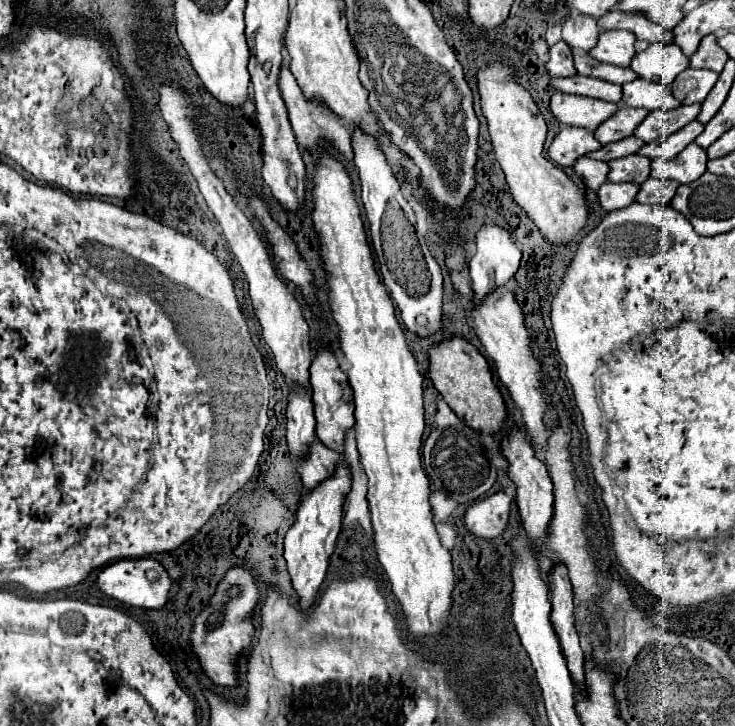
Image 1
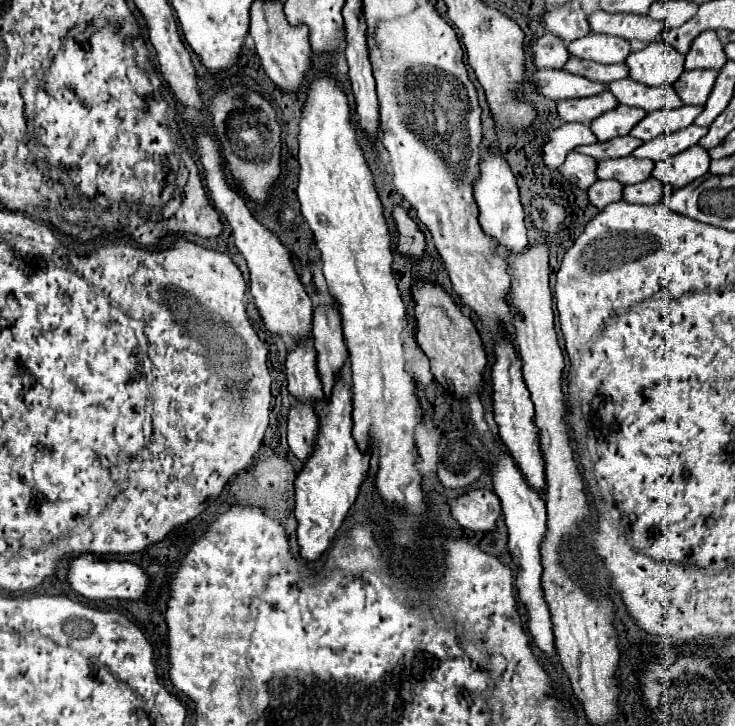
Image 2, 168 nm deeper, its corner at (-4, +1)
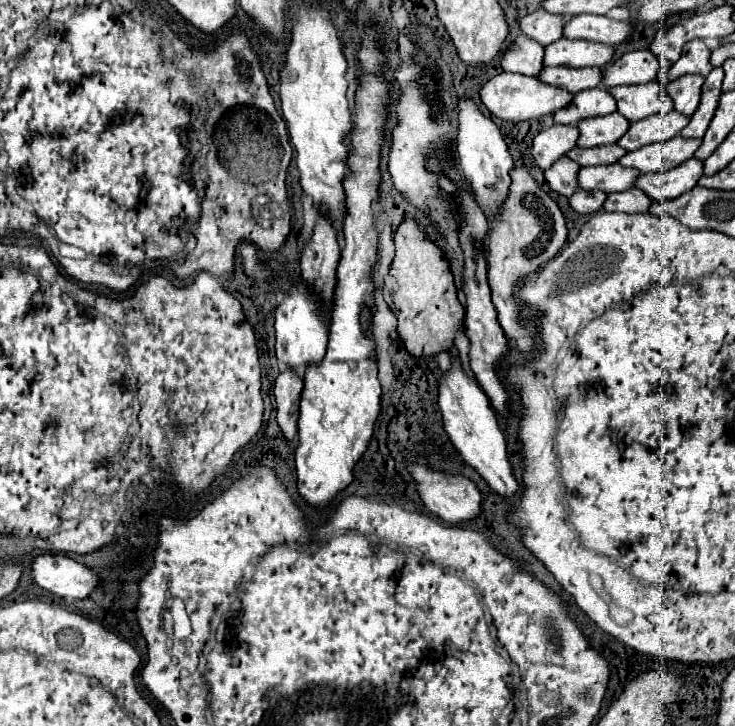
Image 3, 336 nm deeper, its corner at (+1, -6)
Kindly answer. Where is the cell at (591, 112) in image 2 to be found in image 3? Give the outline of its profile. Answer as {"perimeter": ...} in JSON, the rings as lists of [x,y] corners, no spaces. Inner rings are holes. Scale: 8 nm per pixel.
{"perimeter":[[[595,87],[591,91],[575,93],[571,105],[555,113],[555,123],[577,125],[581,119],[609,115],[615,111],[617,111],[617,105],[615,105],[615,99],[609,95],[609,91],[605,87]]]}

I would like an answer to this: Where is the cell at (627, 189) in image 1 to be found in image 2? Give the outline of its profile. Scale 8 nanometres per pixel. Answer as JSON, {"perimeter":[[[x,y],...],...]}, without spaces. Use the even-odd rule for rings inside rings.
{"perimeter":[[[598,180],[588,188],[588,200],[598,208],[606,208],[612,202],[622,200],[622,184],[616,180]]]}

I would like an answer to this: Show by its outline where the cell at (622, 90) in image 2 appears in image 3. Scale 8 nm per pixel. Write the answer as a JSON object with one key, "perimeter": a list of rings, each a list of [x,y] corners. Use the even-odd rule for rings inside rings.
{"perimeter":[[[657,81],[645,85],[621,85],[609,87],[609,93],[617,101],[617,111],[629,121],[641,121],[655,113],[673,111],[673,103]]]}

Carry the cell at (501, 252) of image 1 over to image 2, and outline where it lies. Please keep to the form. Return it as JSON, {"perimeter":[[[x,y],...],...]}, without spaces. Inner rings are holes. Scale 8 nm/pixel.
{"perimeter":[[[488,148],[480,158],[480,178],[474,180],[474,200],[480,210],[480,224],[484,232],[498,240],[508,252],[522,252],[528,246],[526,224],[524,224],[524,208],[520,202],[518,182],[512,174],[504,154],[500,148]]]}

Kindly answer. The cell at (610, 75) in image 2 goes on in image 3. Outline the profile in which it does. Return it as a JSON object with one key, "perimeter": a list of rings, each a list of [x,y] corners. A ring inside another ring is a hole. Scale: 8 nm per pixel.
{"perimeter":[[[545,67],[543,75],[539,79],[547,85],[561,85],[571,93],[579,93],[585,89],[601,87],[603,83],[603,71],[595,67],[583,67],[583,69],[573,69],[573,67]]]}

